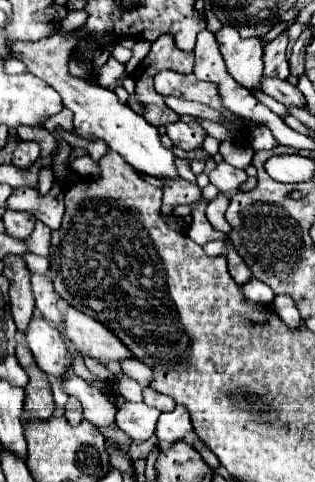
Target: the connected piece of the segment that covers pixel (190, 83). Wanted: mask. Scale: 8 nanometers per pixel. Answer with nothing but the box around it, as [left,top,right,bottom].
[154,71,232,117]

